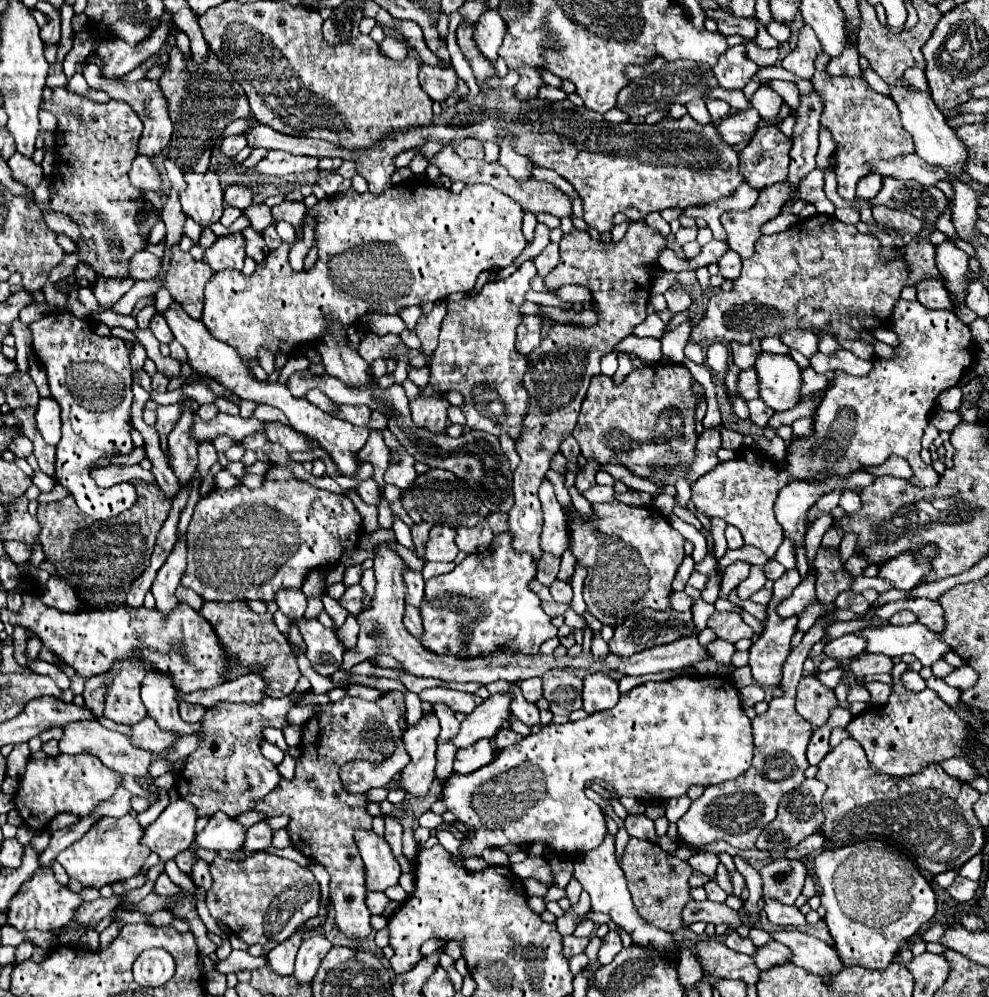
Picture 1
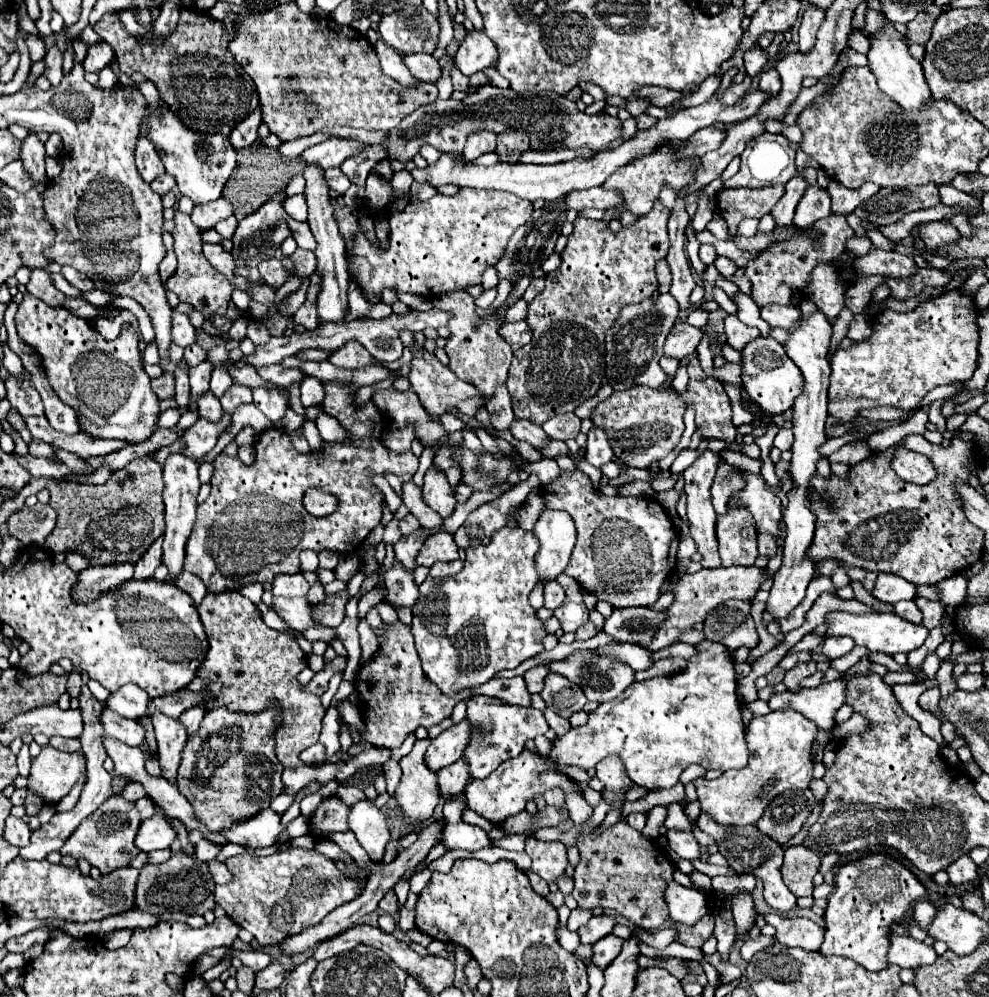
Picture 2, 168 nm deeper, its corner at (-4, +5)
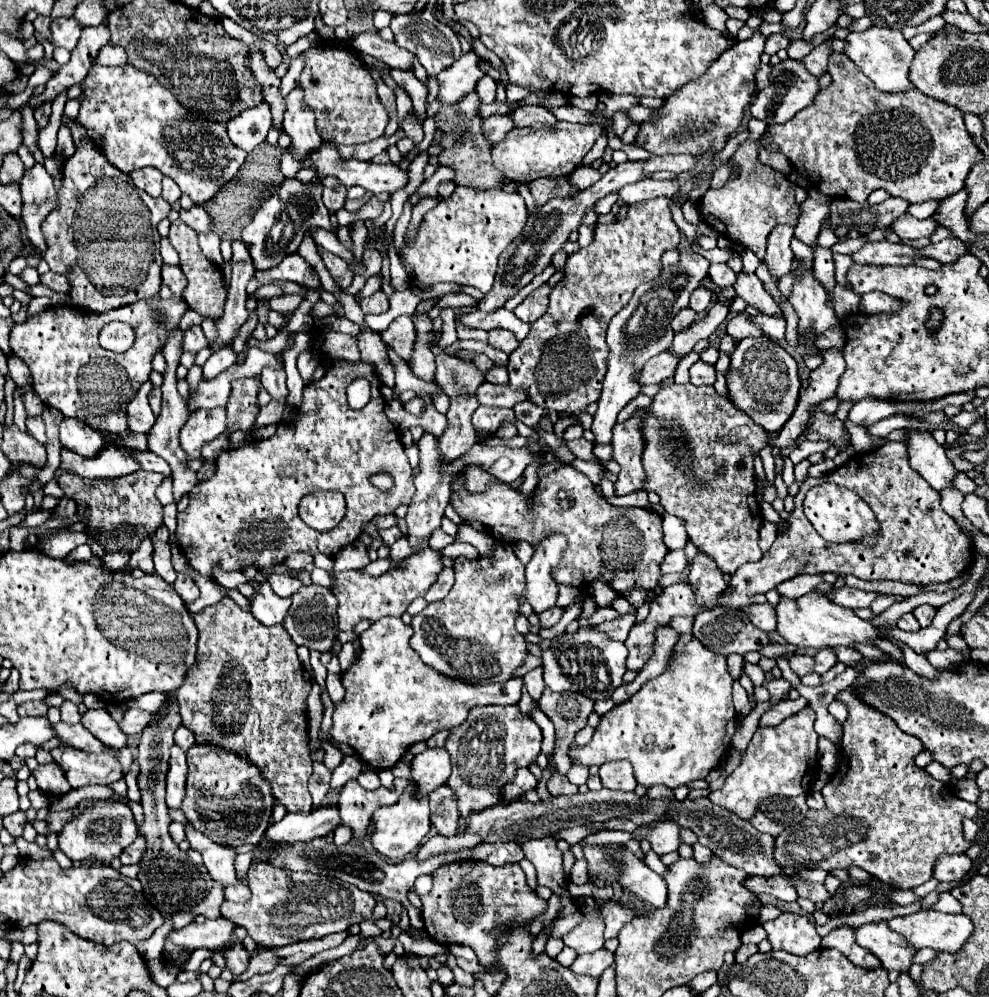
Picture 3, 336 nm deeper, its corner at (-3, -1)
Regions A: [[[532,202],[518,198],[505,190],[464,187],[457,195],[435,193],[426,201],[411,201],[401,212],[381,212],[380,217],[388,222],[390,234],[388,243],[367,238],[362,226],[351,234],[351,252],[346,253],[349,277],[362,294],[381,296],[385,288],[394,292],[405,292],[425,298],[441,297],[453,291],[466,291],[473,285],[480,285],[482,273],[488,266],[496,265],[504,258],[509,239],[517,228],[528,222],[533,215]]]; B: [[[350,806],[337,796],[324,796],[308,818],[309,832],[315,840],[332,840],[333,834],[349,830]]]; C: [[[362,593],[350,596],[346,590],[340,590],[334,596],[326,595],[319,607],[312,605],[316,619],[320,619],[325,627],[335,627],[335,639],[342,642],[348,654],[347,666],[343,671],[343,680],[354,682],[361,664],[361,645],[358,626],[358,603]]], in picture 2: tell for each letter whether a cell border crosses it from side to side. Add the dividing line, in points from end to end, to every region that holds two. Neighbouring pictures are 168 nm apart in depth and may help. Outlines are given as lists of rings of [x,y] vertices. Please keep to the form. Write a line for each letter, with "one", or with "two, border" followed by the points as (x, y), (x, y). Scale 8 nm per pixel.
A: one
B: one
C: two, border (350, 596), (344, 607), (345, 615), (335, 627)

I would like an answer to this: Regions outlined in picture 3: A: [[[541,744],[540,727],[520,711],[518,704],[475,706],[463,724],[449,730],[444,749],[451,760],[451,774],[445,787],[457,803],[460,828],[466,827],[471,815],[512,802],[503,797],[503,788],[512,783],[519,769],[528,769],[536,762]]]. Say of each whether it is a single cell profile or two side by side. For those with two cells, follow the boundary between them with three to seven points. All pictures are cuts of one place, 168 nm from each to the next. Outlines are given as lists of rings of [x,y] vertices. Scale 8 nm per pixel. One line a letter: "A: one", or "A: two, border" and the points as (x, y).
A: one

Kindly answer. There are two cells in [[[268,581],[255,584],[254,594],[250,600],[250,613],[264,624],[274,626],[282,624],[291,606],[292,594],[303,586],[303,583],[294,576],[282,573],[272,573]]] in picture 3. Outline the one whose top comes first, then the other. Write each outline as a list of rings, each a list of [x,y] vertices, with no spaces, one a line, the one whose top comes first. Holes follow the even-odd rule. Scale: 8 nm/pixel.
[[[272,573],[267,580],[274,592],[284,598],[292,597],[292,594],[295,594],[303,586],[303,583],[297,577],[294,578],[294,576],[288,574]]]
[[[267,581],[255,584],[254,594],[247,599],[250,613],[264,626],[282,624],[291,606],[291,597],[278,596]]]

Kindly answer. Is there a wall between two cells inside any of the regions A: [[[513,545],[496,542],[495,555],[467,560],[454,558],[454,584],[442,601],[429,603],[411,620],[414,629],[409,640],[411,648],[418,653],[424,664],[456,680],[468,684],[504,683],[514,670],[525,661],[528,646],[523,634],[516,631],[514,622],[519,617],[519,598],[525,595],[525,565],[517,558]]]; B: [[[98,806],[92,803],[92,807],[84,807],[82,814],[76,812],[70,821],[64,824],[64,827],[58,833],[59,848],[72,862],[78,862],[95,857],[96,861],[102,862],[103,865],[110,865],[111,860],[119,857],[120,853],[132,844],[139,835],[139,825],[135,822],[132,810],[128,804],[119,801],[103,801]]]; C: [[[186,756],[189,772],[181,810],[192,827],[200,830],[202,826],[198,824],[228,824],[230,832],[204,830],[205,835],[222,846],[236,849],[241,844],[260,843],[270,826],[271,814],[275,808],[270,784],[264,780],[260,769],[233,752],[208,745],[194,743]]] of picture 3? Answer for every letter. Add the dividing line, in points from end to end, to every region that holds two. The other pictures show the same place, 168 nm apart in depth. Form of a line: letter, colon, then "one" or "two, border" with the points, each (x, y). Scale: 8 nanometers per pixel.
A: one
B: one
C: one

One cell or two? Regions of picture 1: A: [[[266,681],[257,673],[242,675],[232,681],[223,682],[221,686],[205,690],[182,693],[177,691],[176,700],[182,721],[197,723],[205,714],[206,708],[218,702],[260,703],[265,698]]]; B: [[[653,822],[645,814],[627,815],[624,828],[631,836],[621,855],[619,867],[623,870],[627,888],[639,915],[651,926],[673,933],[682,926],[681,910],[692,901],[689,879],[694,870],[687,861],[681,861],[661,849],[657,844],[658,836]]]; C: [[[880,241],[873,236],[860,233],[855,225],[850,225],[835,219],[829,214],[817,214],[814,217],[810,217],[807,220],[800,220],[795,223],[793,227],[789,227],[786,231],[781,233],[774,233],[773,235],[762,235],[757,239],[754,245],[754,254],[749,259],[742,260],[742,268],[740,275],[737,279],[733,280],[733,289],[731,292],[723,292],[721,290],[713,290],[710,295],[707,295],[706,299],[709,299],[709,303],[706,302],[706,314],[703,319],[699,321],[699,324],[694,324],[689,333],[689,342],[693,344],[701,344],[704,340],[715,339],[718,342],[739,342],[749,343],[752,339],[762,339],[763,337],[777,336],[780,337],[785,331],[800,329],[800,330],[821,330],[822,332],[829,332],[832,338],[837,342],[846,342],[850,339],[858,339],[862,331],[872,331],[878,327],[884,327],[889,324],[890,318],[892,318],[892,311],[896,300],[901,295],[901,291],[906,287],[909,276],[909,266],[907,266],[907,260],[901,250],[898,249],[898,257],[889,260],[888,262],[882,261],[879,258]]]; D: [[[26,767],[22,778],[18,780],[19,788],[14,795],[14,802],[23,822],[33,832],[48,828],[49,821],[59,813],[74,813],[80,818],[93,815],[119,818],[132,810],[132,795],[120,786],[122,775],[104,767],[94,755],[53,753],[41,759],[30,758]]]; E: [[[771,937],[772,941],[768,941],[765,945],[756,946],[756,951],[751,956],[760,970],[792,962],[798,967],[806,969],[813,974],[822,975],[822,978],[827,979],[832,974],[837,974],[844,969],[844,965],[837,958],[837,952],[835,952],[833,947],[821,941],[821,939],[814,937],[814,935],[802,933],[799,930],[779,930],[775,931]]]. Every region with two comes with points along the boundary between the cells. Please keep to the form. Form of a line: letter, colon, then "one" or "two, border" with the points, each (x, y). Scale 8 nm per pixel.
A: two, border (179, 703), (181, 701), (191, 702), (206, 707)
B: two, border (630, 837), (634, 836), (656, 842)
C: one
D: two, border (120, 786), (110, 798), (102, 801), (95, 808), (95, 814)
E: two, border (772, 940), (779, 940), (789, 949), (790, 961)

